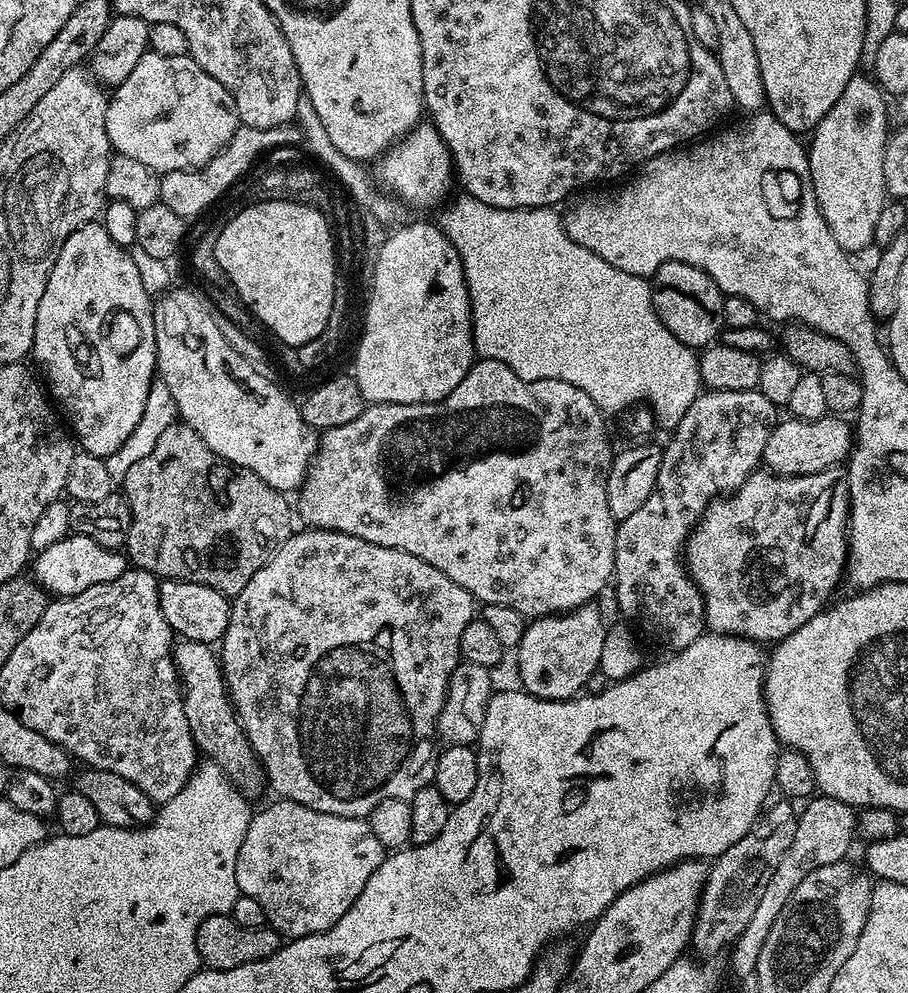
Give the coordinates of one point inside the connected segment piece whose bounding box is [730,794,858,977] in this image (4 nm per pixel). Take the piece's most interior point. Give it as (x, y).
(825, 828)

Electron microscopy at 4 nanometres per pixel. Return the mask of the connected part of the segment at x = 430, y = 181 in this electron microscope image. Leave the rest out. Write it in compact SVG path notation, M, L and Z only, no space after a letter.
M430 122L417 124L411 132L407 132L405 136L397 140L383 156L375 161L374 167L376 167L376 172L374 168L375 183L387 195L396 197L401 204L409 209L436 207L439 209L453 195L454 165L452 155L442 134L438 134L438 130Z

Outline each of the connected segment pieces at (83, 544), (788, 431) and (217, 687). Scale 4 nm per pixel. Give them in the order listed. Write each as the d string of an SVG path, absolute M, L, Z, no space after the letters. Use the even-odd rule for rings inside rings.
M69 534L54 542L54 546L46 546L46 550L36 552L30 564L30 572L32 568L31 575L45 592L63 598L82 594L82 590L90 590L90 586L98 586L102 582L114 582L114 578L127 572L129 567L130 561L123 551L98 546L94 538Z
M832 414L817 420L787 419L781 419L773 427L770 438L766 438L762 464L767 471L777 476L809 476L847 461L854 447L854 432L849 425L848 428L844 425L843 419Z
M181 639L173 647L172 661L176 663L176 674L182 685L186 722L190 722L190 734L197 749L227 774L229 781L239 788L240 793L255 798L260 791L265 791L266 777L256 758L256 751L246 738L240 717L232 706L228 685L224 682L224 670L220 667L215 649L209 644Z

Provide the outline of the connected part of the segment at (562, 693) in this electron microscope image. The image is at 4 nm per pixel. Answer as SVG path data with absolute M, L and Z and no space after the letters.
M595 603L572 612L533 619L524 629L522 642L514 650L523 691L543 700L571 700L585 691L584 683L596 676L606 631L604 616Z

